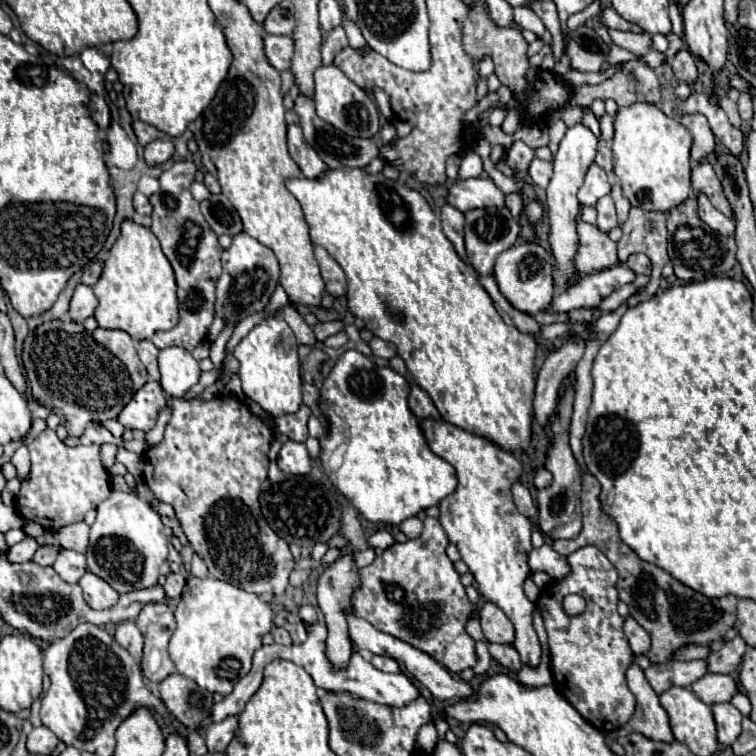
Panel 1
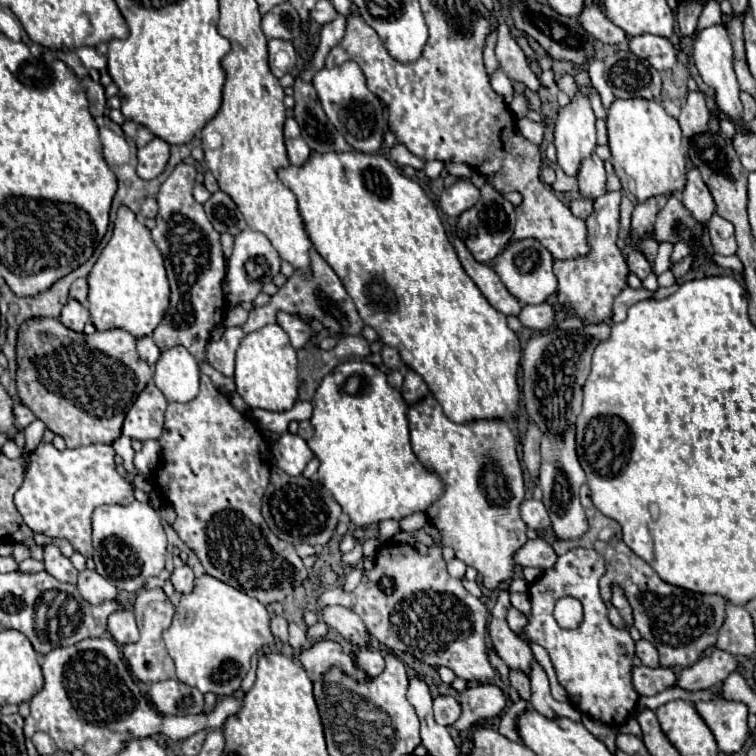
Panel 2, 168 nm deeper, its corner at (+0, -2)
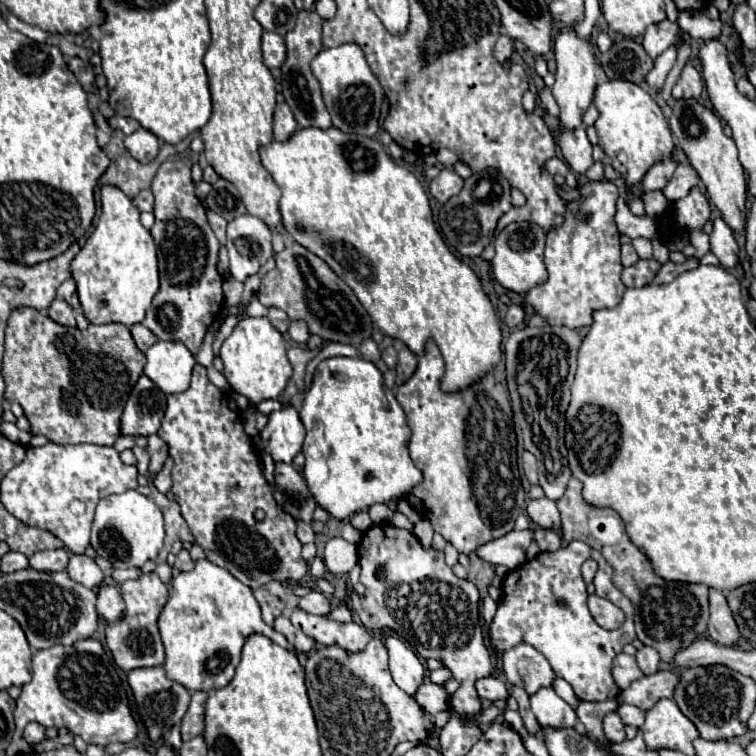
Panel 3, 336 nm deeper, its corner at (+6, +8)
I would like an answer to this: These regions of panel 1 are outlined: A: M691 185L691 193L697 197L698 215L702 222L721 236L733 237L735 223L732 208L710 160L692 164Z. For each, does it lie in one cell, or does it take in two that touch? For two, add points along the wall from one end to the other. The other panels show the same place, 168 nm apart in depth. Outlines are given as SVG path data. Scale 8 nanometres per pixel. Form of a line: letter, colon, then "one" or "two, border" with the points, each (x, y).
A: two, border (697, 197), (700, 194), (704, 194), (715, 207), (732, 218)

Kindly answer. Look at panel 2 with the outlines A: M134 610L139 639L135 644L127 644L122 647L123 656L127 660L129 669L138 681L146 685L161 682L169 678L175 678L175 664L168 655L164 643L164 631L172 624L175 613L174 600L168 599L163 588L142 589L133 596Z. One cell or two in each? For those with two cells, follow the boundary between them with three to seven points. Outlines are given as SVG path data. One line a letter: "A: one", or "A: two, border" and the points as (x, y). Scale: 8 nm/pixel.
A: one

